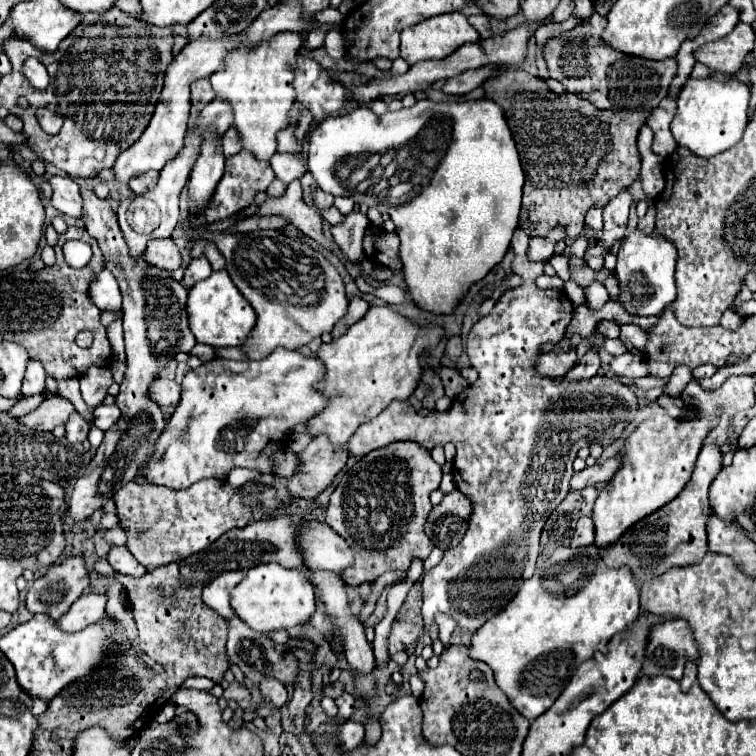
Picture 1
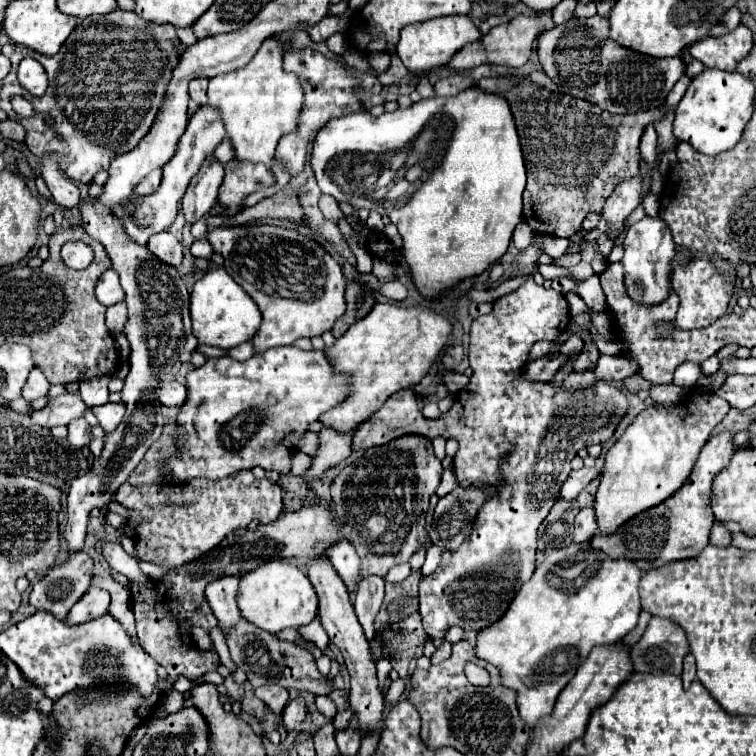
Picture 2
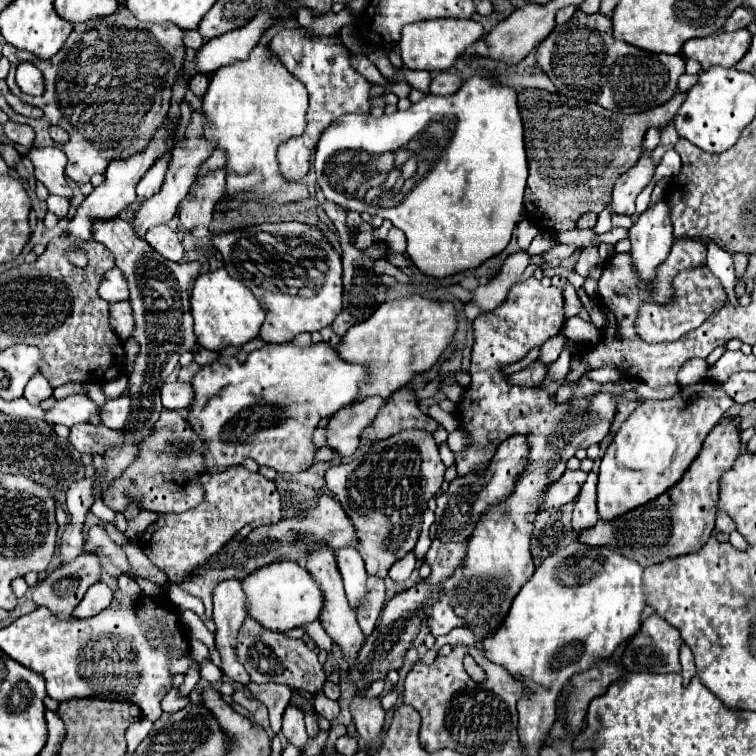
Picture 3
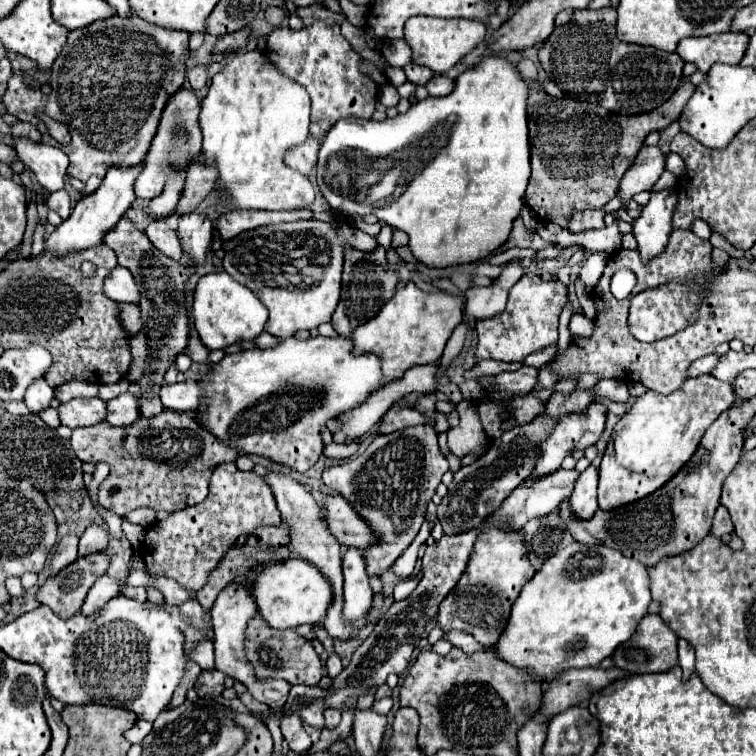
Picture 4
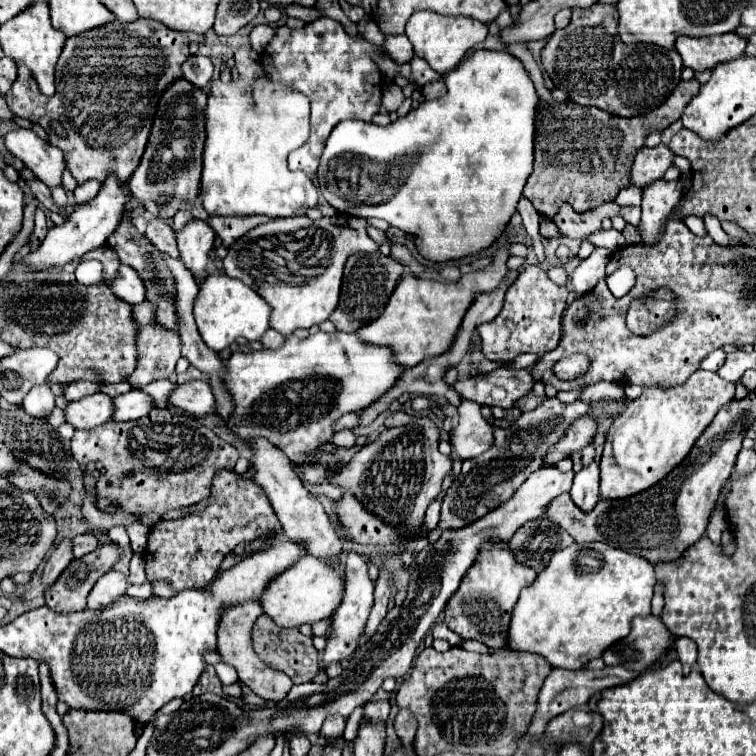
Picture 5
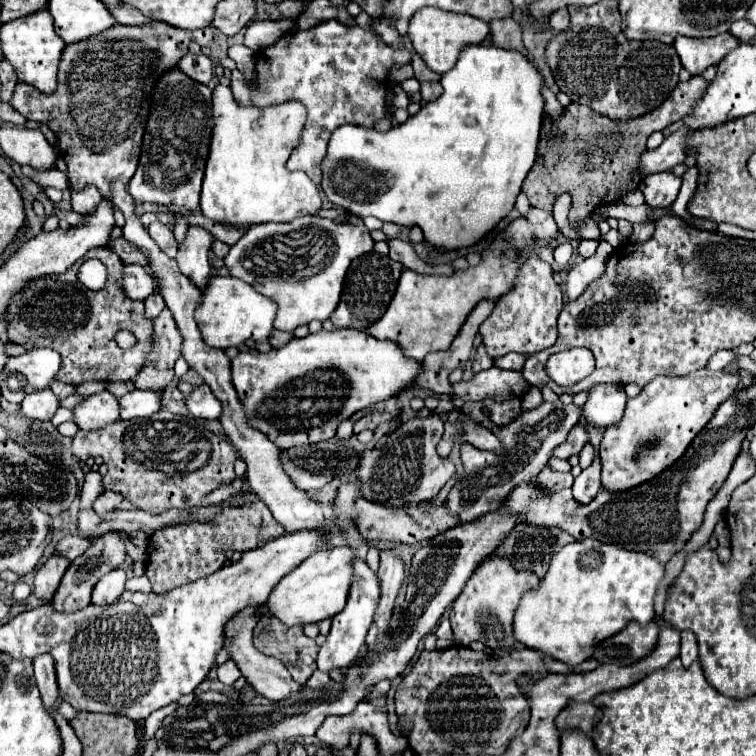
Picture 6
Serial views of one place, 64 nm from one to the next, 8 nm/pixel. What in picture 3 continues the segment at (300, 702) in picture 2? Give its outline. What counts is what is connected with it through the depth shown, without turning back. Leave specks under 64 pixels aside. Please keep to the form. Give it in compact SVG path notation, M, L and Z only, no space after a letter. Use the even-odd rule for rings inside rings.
M296 706L286 708L282 732L288 738L288 742L292 742L298 748L302 748L308 742L308 734L304 728L304 712L300 712L300 708L296 708Z

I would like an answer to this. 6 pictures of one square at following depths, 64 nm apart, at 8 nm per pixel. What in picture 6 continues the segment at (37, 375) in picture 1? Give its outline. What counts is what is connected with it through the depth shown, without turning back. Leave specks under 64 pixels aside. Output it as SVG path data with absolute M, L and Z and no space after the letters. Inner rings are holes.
M44 388L40 392L32 392L28 394L22 404L20 410L26 418L38 418L38 420L50 420L54 416L54 412L58 410L58 398L54 396L54 392L50 388Z

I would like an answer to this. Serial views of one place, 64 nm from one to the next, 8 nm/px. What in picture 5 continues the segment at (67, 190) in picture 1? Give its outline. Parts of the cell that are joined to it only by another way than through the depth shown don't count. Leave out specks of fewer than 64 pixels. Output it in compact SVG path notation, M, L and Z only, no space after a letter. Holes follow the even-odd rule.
M16 128L4 136L6 150L18 156L26 168L34 172L50 190L62 184L62 172L66 170L64 152L46 140L38 138L32 130Z

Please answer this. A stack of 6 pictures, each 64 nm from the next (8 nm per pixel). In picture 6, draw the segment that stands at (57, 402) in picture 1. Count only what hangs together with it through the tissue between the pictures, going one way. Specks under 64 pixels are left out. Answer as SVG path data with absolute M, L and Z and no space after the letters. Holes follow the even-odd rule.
M104 390L100 394L84 398L72 412L74 424L80 430L96 430L116 422L120 416L120 406L118 400L108 390Z

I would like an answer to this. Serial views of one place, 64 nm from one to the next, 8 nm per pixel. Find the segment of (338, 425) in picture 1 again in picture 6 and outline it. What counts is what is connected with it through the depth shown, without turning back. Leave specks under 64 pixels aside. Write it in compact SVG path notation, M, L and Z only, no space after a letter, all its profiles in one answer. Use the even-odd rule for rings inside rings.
M532 208L528 212L528 218L514 220L502 232L502 236L496 236L490 242L486 240L482 262L474 268L456 270L452 276L420 276L412 270L404 270L388 312L384 312L384 316L376 324L372 324L372 328L366 328L366 332L372 338L396 342L402 348L404 356L418 362L424 360L428 352L448 350L466 316L480 300L496 300L514 286L514 278L518 276L522 264L520 252L528 246L544 246L556 234L558 226L552 214Z

